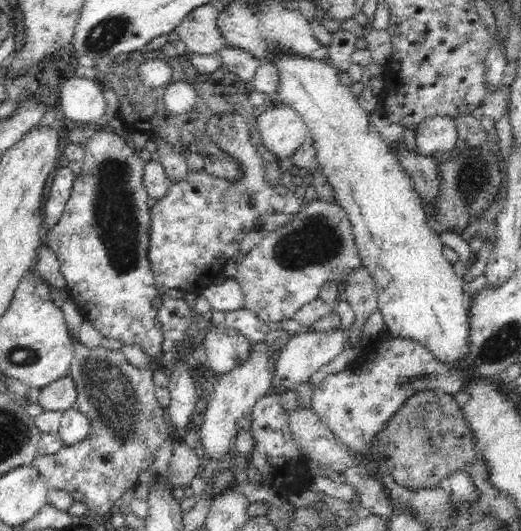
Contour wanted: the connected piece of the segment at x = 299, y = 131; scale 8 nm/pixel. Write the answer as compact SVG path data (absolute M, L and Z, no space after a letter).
M273 100L268 109L257 116L257 128L262 144L279 159L292 156L310 136L310 130L298 112Z

